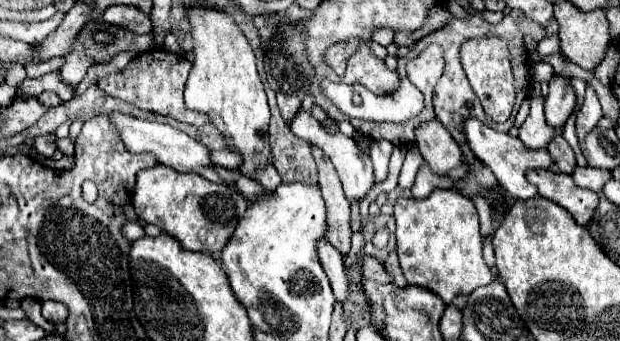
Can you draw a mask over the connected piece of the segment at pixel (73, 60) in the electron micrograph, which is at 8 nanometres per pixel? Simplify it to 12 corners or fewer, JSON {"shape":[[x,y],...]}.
{"shape":[[83,45],[73,51],[59,69],[65,85],[75,87],[91,67]]}

